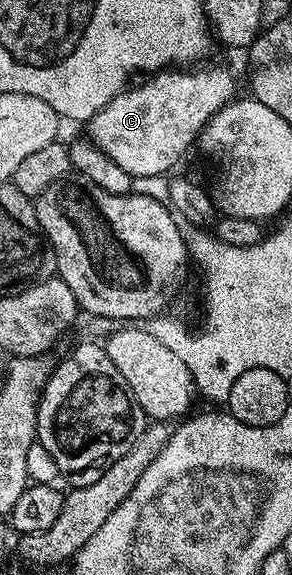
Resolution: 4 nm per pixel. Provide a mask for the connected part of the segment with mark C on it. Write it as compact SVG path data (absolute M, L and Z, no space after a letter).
M220 66L213 70L196 69L200 68L169 68L153 73L149 77L152 79L141 86L133 85L121 90L118 96L114 96L114 100L110 100L110 104L106 104L106 108L98 111L92 121L87 123L87 137L98 148L102 148L102 152L106 152L106 156L110 156L118 168L132 175L133 179L156 178L164 173L167 175L167 170L194 146L206 123L238 94L236 78L230 71Z

